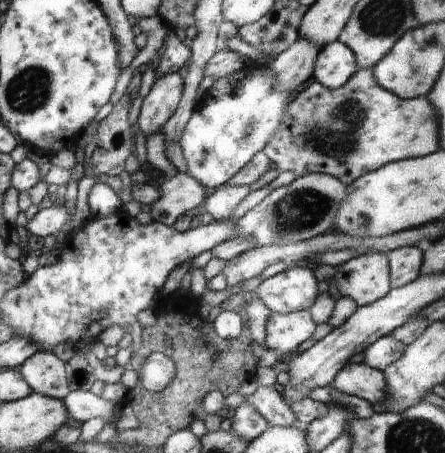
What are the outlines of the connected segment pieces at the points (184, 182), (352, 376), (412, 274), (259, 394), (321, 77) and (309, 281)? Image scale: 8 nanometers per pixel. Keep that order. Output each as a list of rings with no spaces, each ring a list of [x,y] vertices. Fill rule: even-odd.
[[[178,171],[173,177],[164,177],[158,184],[160,198],[150,206],[152,221],[170,228],[178,218],[200,211],[208,196],[208,189],[188,173]]]
[[[347,363],[333,381],[339,392],[363,398],[370,404],[384,403],[387,397],[385,373],[366,363]]]
[[[398,247],[388,253],[391,288],[406,286],[420,274],[423,247]]]
[[[260,383],[256,392],[246,400],[271,426],[301,426],[284,398],[272,386],[263,386]]]
[[[338,40],[320,48],[313,76],[322,86],[334,90],[340,88],[358,69],[352,50]]]
[[[292,267],[263,280],[255,292],[272,313],[285,314],[309,310],[318,297],[318,287],[314,271]]]

